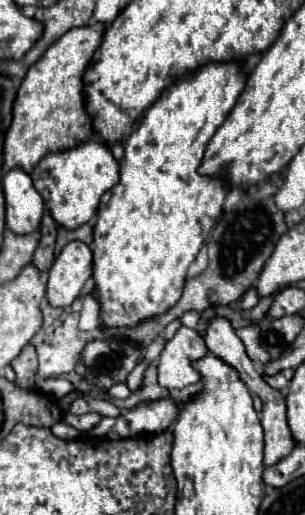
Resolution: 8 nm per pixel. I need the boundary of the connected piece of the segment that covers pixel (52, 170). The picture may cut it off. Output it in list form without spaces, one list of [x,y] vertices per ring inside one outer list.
[[[88,141],[80,143],[74,149],[46,155],[30,177],[34,181],[36,191],[46,201],[52,219],[64,229],[74,231],[94,217],[100,197],[118,183],[120,173],[118,161],[112,157],[110,147],[102,141]]]

